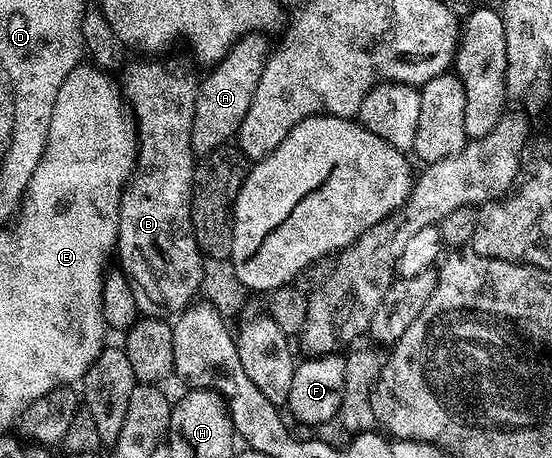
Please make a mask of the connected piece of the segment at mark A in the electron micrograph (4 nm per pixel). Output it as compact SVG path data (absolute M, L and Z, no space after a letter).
M263 33L247 34L228 49L221 62L215 63L212 70L196 88L194 104L194 124L190 128L190 144L193 155L208 154L214 148L231 143L240 133L242 116L254 100L254 88L262 80L262 68L268 62L270 45Z

